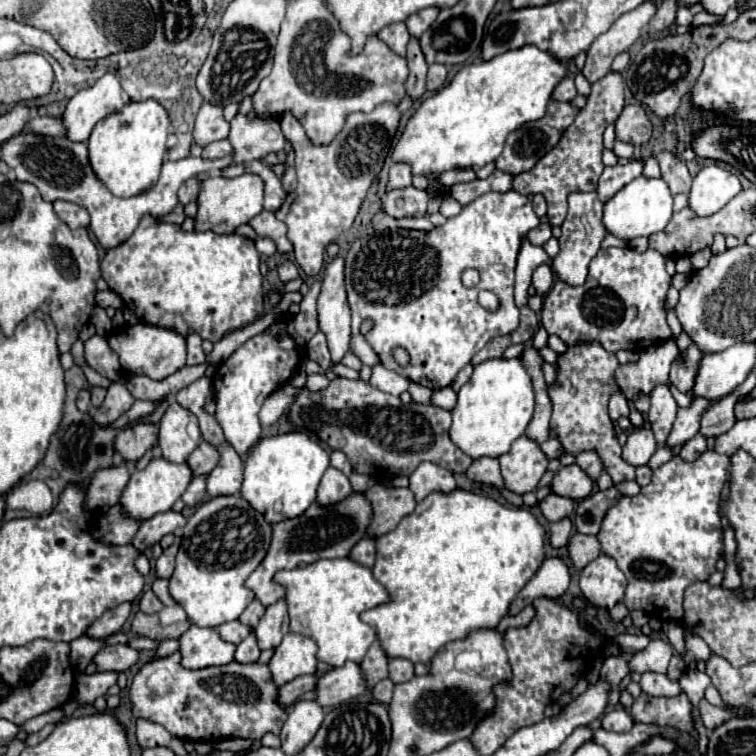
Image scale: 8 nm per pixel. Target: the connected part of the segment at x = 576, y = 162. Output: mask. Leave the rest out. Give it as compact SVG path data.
M610 71L608 75L604 75L602 79L598 79L592 85L592 93L588 95L588 103L584 109L580 109L580 113L576 115L574 123L564 131L562 139L558 141L558 145L546 153L532 171L526 173L518 173L514 177L514 191L522 193L522 195L530 195L530 193L542 193L546 197L548 203L548 223L552 227L560 227L566 219L566 211L568 211L568 203L566 197L572 191L596 191L598 187L598 175L602 175L602 133L604 129L614 123L620 115L624 107L624 79L618 71Z

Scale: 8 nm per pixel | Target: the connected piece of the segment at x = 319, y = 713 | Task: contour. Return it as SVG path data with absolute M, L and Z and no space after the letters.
M296 701L280 733L286 755L300 753L324 721L324 709L316 701Z

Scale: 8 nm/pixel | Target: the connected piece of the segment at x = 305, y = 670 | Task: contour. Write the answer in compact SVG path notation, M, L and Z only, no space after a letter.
M288 633L282 643L276 647L274 657L270 659L270 671L274 683L280 687L298 675L308 675L316 671L316 643L300 633Z

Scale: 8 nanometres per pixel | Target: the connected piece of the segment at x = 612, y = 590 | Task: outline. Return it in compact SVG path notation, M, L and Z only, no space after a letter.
M602 553L598 559L594 559L582 569L580 589L592 605L612 609L624 599L626 577L618 569L616 561Z

